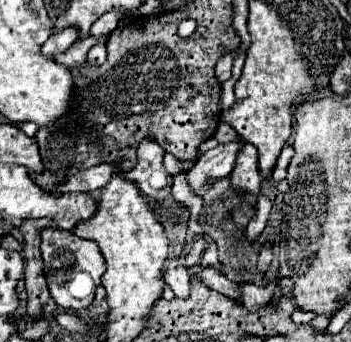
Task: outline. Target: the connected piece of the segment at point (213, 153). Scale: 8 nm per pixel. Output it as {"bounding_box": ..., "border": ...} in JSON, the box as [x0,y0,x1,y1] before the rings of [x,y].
{"bounding_box":[184,143,242,193],"border":[[[220,143],[214,149],[202,153],[194,163],[194,167],[184,173],[188,179],[190,191],[198,193],[210,181],[218,181],[226,177],[234,167],[236,153],[240,147],[242,147],[240,143]]]}

